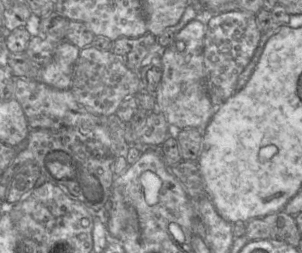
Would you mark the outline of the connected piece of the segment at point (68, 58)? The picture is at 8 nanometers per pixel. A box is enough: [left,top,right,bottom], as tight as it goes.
[39,40,80,90]

